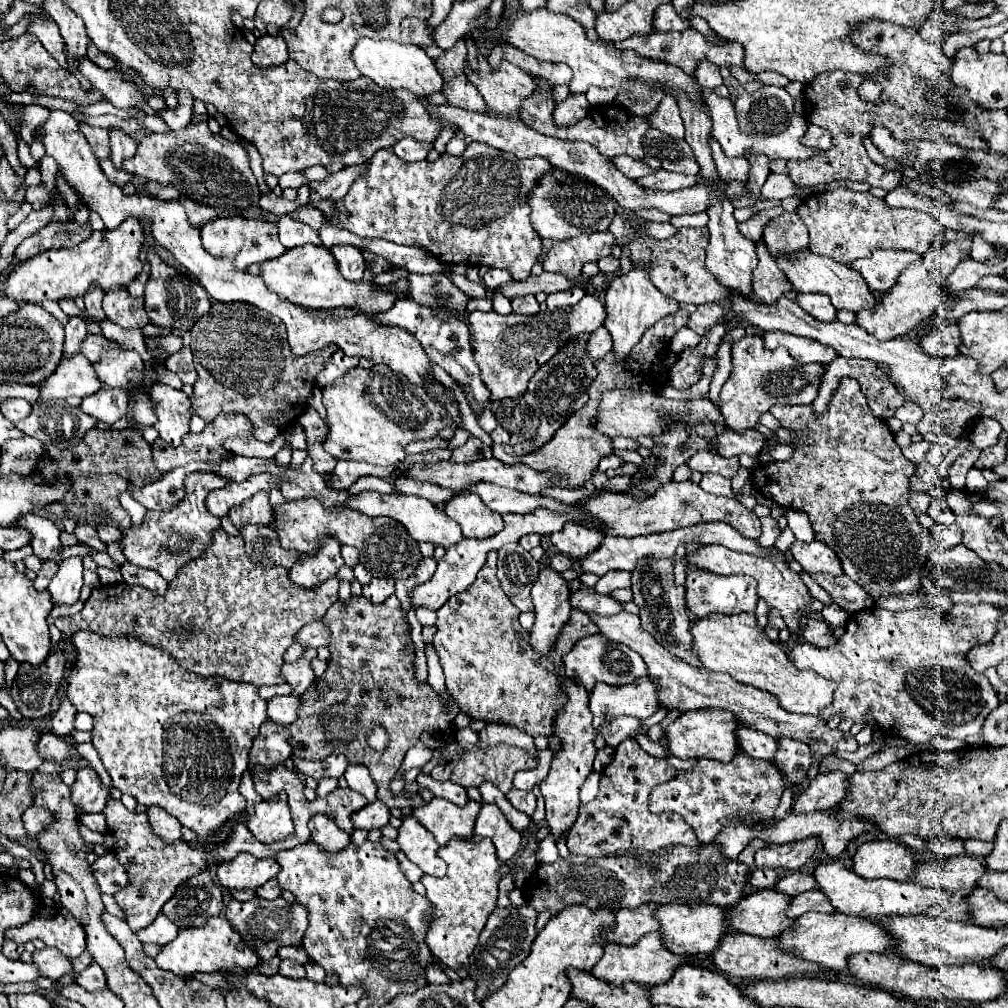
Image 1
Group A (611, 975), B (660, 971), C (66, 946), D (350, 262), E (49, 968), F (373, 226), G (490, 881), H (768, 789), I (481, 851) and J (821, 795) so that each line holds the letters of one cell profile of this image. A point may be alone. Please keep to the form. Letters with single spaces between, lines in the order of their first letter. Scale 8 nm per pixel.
A B
C
D
E
F
G I
H
J

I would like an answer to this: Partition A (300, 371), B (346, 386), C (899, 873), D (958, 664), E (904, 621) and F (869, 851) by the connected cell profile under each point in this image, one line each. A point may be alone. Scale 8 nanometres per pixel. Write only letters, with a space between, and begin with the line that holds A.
A
B
C F
D E

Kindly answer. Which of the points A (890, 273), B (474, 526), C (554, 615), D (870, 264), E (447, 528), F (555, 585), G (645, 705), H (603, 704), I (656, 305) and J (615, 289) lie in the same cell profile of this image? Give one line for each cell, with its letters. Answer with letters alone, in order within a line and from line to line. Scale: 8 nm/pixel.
A D
B
C F
E
G H
I J

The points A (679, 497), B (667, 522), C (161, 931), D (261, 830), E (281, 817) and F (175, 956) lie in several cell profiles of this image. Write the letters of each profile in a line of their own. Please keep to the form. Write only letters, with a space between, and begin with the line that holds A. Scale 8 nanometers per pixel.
A B
C
D E
F

